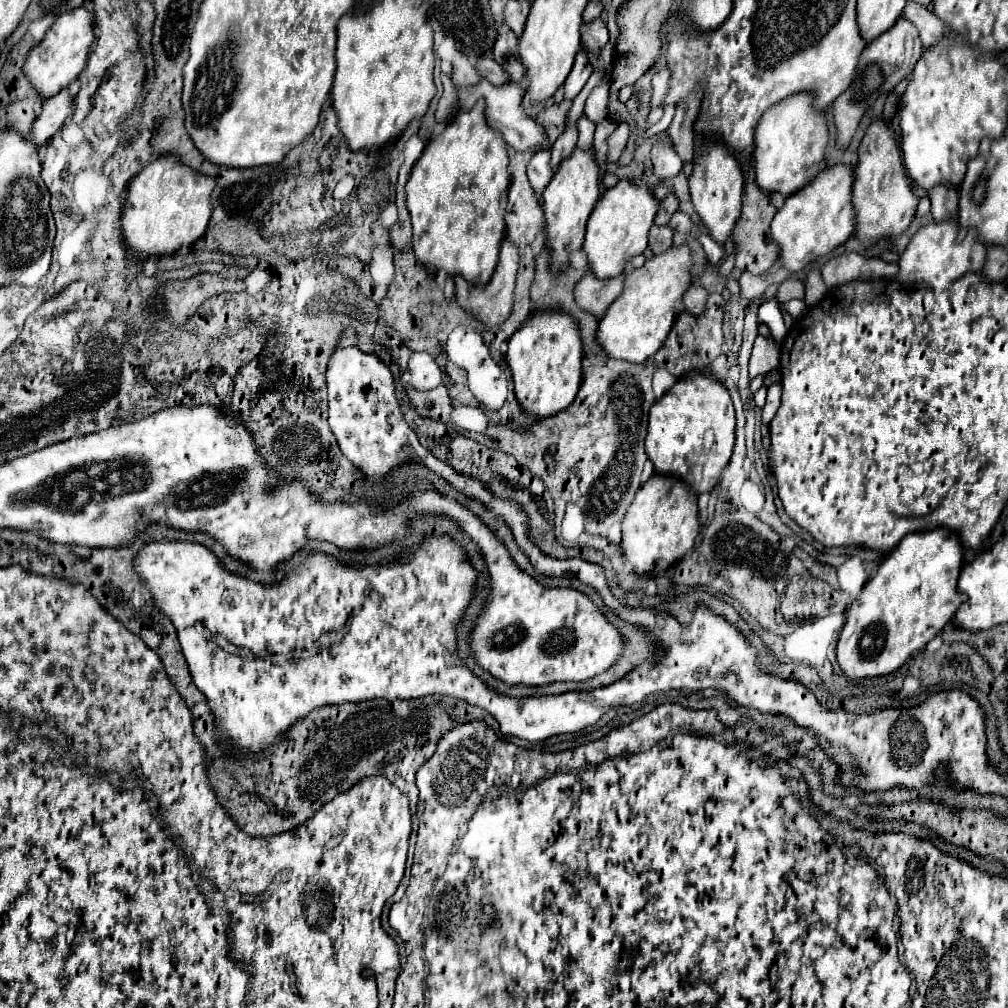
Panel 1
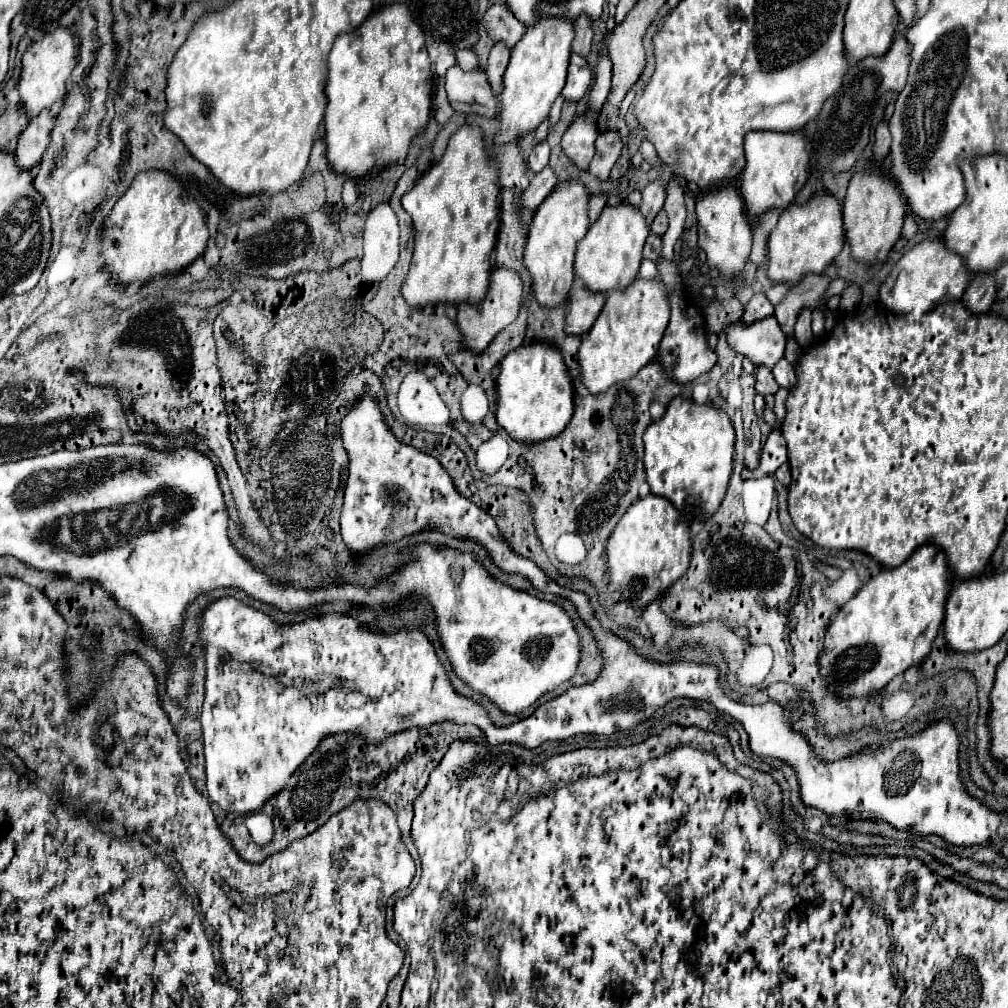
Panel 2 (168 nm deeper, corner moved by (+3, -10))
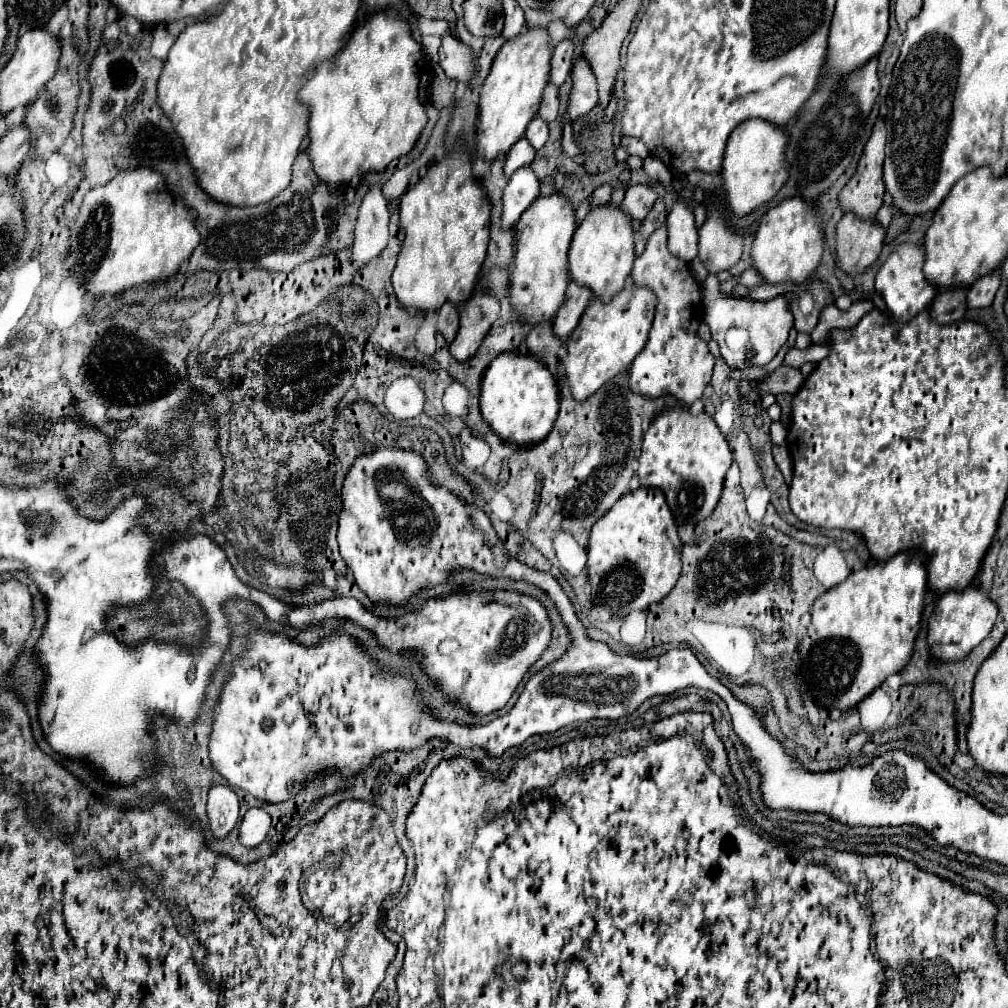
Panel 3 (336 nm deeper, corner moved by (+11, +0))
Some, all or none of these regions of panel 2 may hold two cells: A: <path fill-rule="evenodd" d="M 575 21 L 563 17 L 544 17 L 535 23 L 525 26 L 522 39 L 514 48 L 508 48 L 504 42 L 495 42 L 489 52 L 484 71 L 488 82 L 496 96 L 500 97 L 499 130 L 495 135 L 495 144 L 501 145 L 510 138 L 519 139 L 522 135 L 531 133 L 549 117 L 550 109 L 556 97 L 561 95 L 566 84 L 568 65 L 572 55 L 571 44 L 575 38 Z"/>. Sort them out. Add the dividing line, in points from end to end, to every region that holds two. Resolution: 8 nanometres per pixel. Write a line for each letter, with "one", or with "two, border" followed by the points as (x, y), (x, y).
A: two, border (511, 49), (502, 78), (500, 97)

